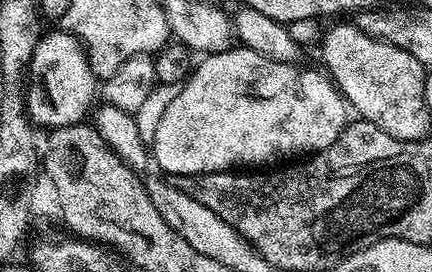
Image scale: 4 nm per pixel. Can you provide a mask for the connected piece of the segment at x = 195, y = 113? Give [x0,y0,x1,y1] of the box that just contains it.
[153,48,349,176]

